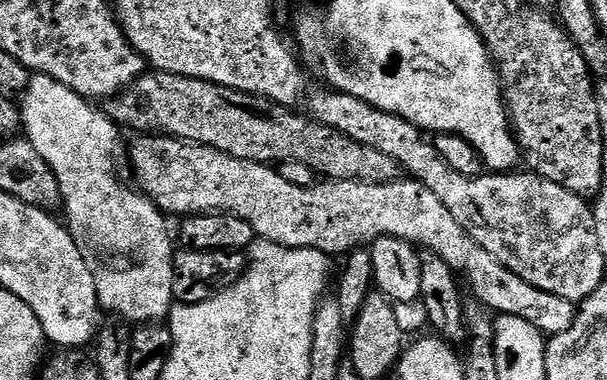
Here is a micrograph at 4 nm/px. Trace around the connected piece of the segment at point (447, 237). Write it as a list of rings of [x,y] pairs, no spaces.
[[[140,136],[132,146],[132,170],[136,173],[135,185],[141,194],[165,215],[180,214],[233,214],[242,216],[242,220],[254,228],[257,239],[273,242],[291,250],[321,250],[323,254],[347,256],[365,244],[377,242],[380,238],[397,238],[406,240],[411,246],[421,251],[442,256],[446,264],[472,289],[471,294],[480,304],[493,315],[518,316],[518,320],[526,320],[526,324],[534,324],[546,336],[566,332],[574,323],[577,303],[562,300],[562,296],[554,296],[554,292],[542,292],[542,288],[534,288],[534,284],[526,284],[522,276],[510,272],[486,248],[482,248],[450,216],[446,204],[430,192],[421,182],[415,180],[397,180],[386,184],[370,184],[369,182],[334,182],[331,180],[317,181],[314,186],[290,184],[279,172],[279,169],[262,162],[238,160],[234,156],[226,156],[226,152],[218,152],[209,146],[197,146],[171,136]]]

